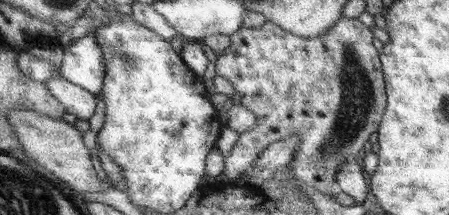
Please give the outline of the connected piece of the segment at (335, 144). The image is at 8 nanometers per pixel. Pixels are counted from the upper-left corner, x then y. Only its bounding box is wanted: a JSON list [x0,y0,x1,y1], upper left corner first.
[216,17,388,196]

